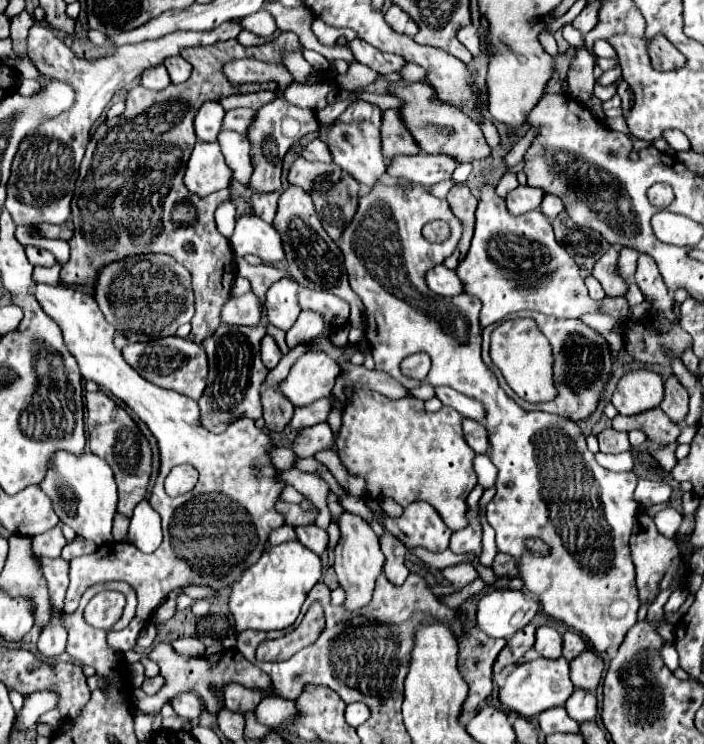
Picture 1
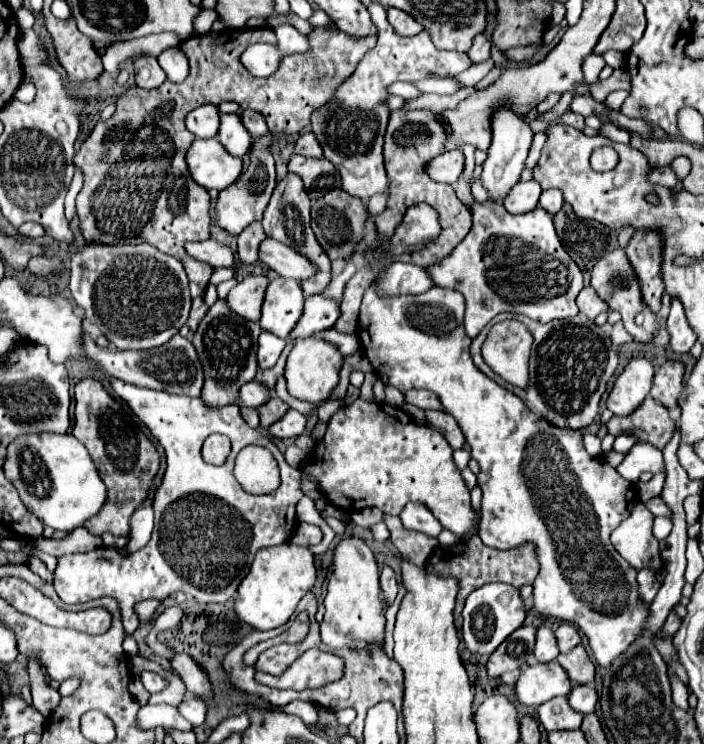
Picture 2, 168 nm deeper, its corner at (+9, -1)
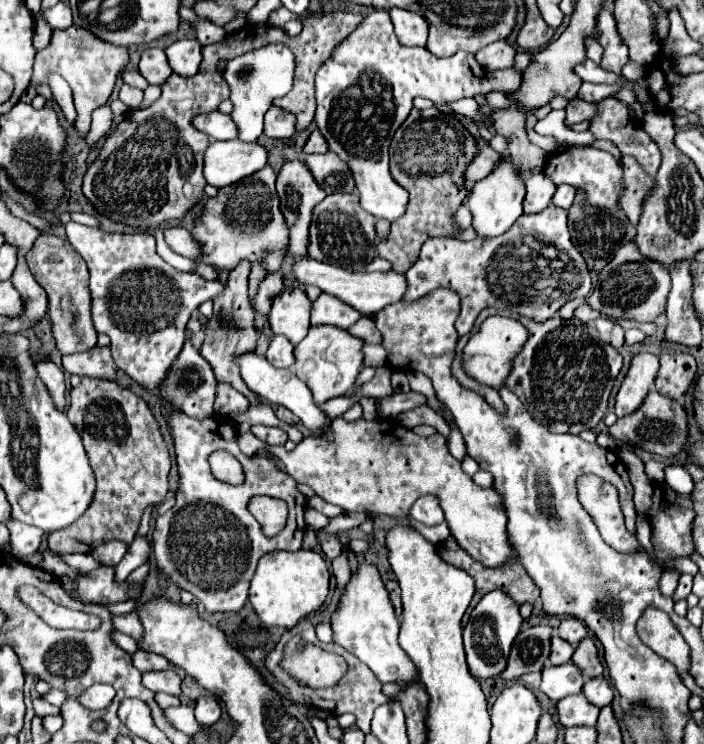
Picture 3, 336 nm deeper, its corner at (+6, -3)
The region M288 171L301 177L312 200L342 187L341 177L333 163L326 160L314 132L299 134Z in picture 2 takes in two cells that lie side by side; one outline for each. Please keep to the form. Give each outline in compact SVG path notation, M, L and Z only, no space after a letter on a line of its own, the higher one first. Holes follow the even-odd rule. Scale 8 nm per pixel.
M306 130L306 133L299 134L294 146L294 154L312 158L324 157L319 141L315 138L314 132L309 130Z
M293 154L288 171L301 177L312 200L342 187L341 177L338 175L337 169L324 157L312 158Z

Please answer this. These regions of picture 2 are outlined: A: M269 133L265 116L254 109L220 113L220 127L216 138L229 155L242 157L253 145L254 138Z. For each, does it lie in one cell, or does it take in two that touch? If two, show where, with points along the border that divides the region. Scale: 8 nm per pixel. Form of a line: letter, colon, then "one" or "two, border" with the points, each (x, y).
A: two, border (240, 111), (242, 124), (254, 137)

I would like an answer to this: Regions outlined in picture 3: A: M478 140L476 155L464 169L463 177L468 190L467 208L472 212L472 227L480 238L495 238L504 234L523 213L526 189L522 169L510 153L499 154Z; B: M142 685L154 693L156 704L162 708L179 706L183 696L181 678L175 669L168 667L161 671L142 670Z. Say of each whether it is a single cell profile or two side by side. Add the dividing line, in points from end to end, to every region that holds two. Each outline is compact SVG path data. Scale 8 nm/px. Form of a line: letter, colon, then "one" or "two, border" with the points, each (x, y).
A: two, border (501, 155), (486, 175), (469, 186)
B: two, border (154, 693), (156, 691), (163, 691), (181, 697)

